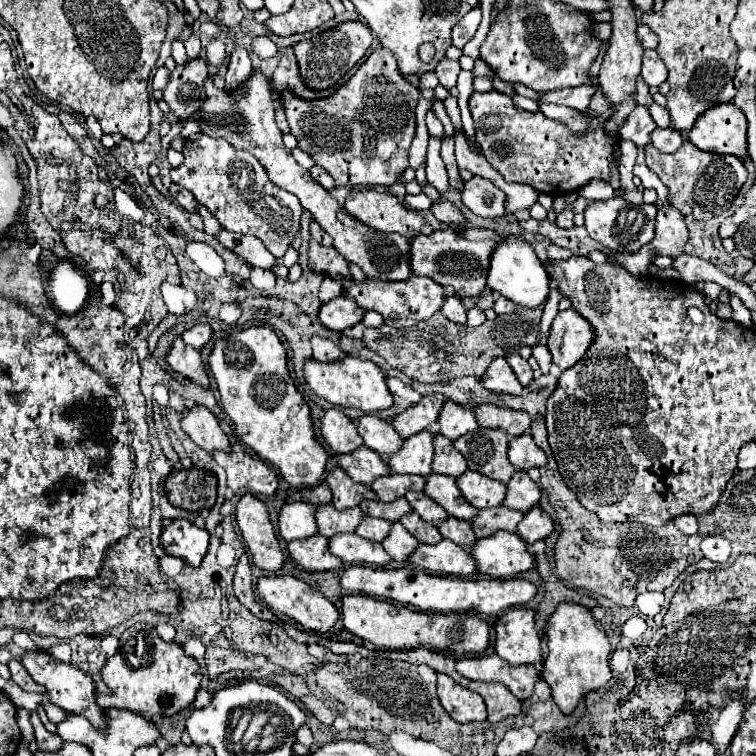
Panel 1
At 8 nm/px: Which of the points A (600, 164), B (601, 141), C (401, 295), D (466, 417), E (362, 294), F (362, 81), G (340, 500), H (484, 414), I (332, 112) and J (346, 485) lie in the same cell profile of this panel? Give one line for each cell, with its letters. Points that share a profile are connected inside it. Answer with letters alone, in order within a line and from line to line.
A B
C E
D
F I
G J
H

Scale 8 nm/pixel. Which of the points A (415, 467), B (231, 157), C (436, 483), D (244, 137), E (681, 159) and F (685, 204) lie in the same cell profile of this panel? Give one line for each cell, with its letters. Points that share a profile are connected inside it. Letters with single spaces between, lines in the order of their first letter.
A
B
C
D
E F

